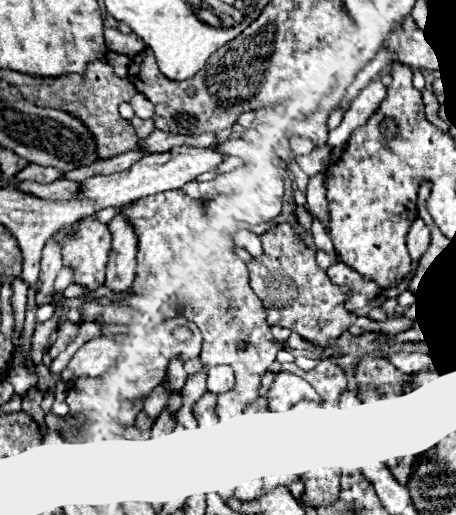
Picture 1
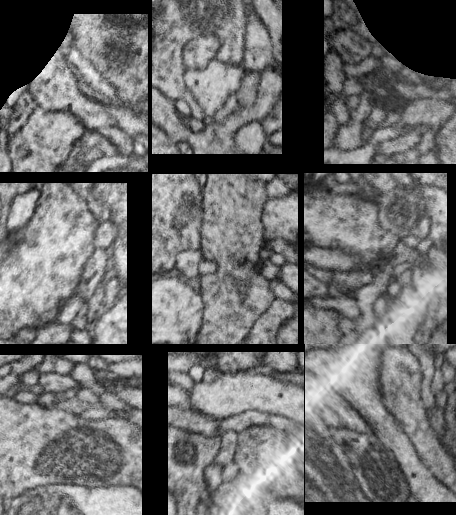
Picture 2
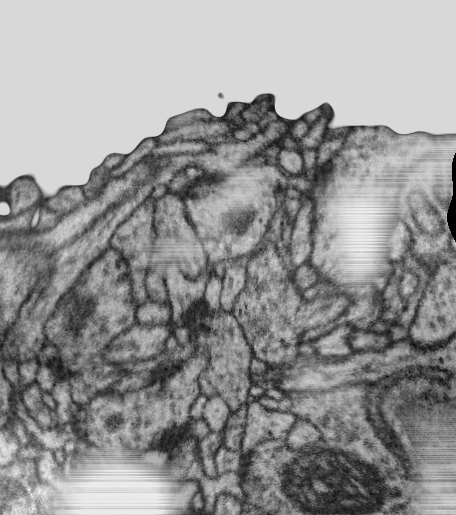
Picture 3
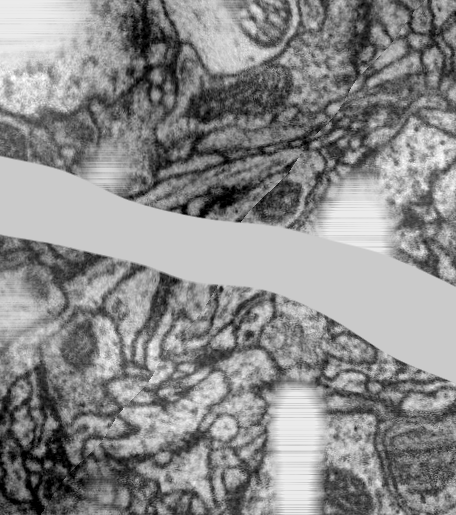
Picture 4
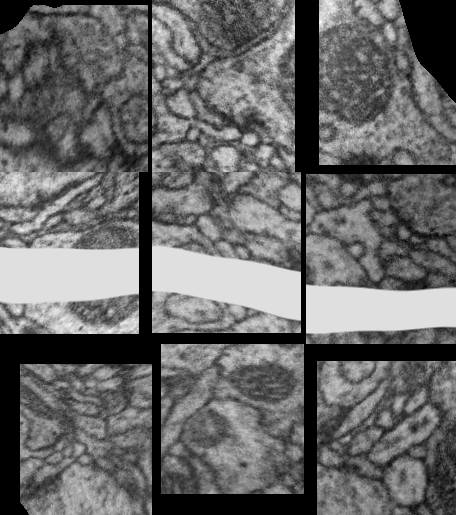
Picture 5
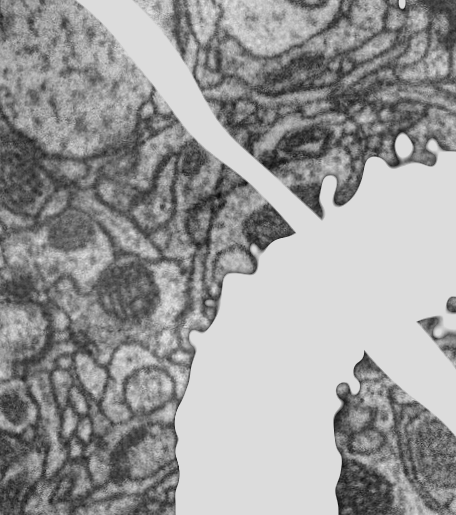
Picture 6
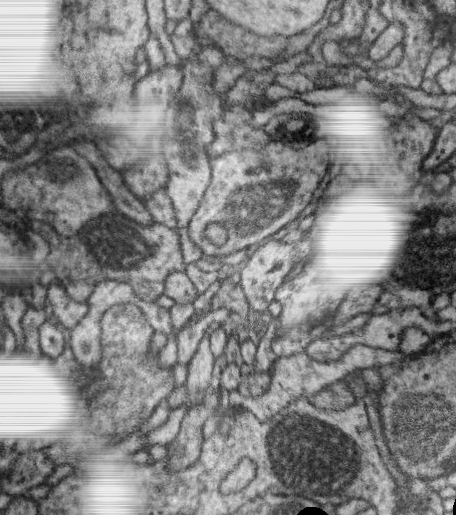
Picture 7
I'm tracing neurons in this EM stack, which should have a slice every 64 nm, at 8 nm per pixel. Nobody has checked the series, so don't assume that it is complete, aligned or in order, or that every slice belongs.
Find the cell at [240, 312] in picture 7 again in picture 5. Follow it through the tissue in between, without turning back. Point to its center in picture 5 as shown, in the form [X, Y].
[226, 158]

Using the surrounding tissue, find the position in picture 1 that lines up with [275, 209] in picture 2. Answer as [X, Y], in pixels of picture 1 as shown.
[192, 346]

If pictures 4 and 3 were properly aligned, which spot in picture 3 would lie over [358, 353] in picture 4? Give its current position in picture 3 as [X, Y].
[335, 308]

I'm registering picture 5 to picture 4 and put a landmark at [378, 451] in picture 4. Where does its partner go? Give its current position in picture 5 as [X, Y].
[246, 55]

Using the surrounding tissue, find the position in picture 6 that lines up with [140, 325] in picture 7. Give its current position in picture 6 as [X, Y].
[162, 387]

